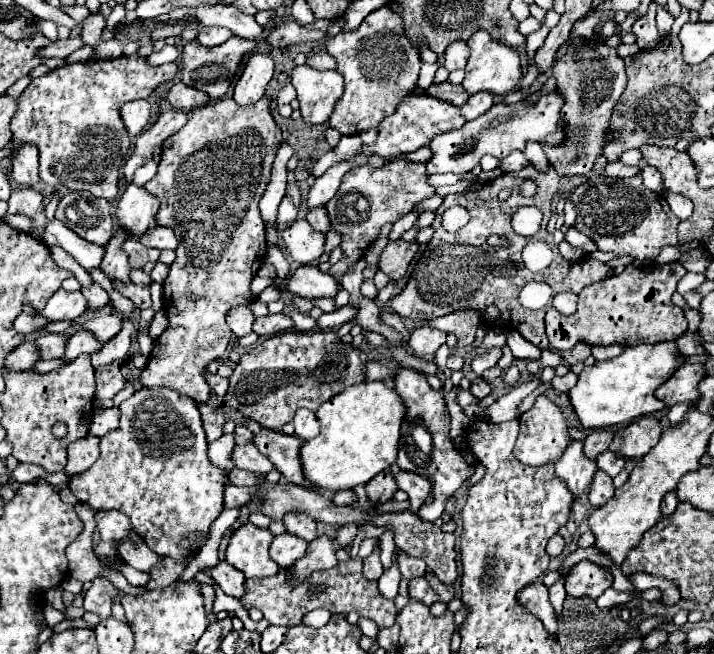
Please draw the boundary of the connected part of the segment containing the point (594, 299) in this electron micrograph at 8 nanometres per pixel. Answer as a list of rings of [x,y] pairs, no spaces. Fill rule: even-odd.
[[[680,262],[644,266],[644,270],[628,266],[618,276],[610,276],[582,288],[578,294],[578,310],[572,316],[564,316],[554,308],[546,312],[546,334],[550,338],[550,346],[556,350],[568,350],[578,340],[590,346],[636,346],[642,342],[656,344],[676,340],[688,326],[684,312],[672,304],[672,294],[684,274],[686,270]]]

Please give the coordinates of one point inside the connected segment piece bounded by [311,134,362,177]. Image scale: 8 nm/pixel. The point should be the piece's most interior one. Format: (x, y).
(349, 146)

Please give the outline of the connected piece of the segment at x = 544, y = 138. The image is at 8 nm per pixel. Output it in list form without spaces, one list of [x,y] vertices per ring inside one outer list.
[[[556,92],[542,96],[534,106],[528,106],[524,102],[518,102],[512,106],[506,106],[502,102],[494,104],[486,114],[478,116],[472,122],[466,122],[460,130],[444,132],[444,134],[436,136],[436,140],[432,140],[432,144],[430,144],[432,158],[426,162],[428,174],[436,174],[436,172],[464,174],[464,172],[470,172],[480,162],[480,158],[484,154],[492,154],[498,160],[502,160],[514,148],[524,150],[524,142],[528,142],[528,140],[546,142],[550,146],[560,144],[564,138],[564,124],[562,124],[560,114],[558,114],[560,106],[562,106],[562,98]]]

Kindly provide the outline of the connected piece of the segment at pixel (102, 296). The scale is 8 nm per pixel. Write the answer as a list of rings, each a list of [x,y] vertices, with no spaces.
[[[92,284],[92,288],[82,288],[82,294],[88,300],[88,310],[102,310],[110,302],[108,292],[100,284]]]

